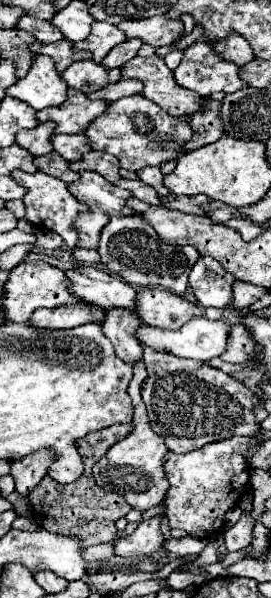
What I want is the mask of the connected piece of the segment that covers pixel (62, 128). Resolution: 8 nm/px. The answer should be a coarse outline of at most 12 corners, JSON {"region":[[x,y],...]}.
{"region":[[68,88],[64,104],[36,112],[54,134],[80,134],[108,102]]}

